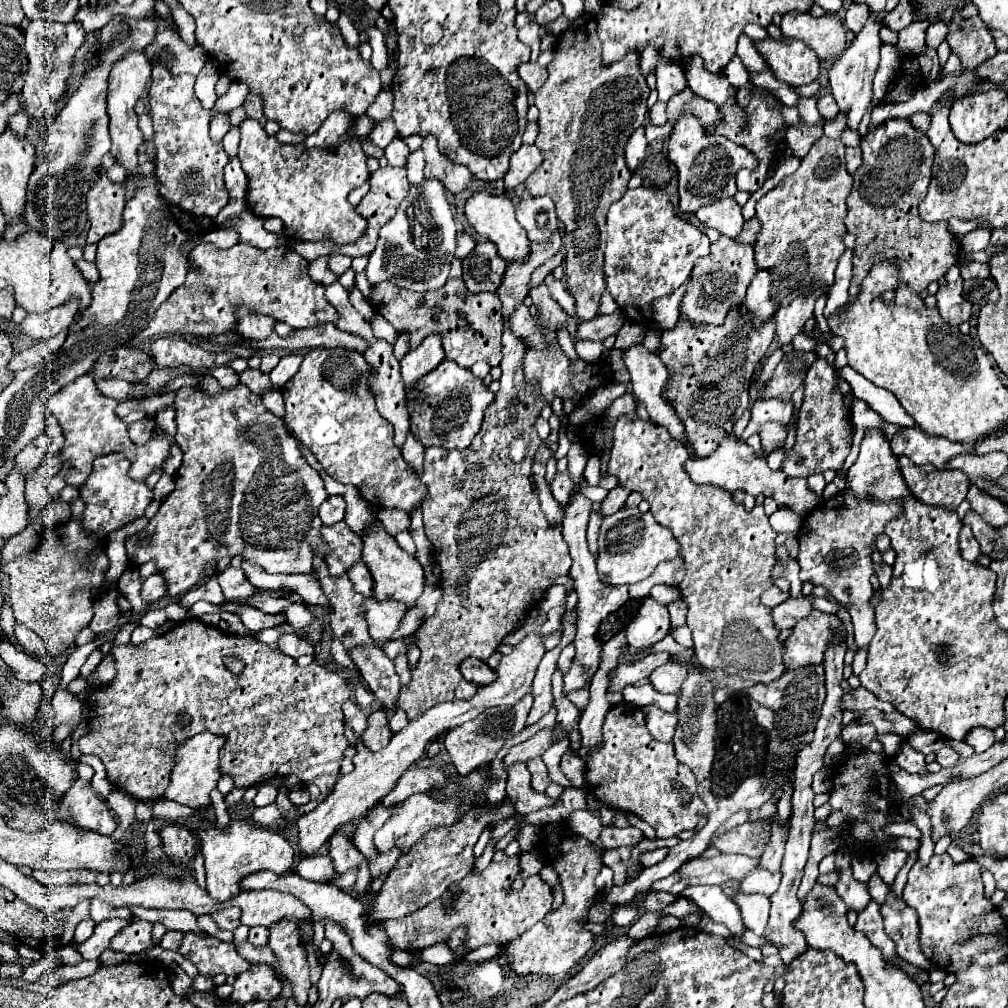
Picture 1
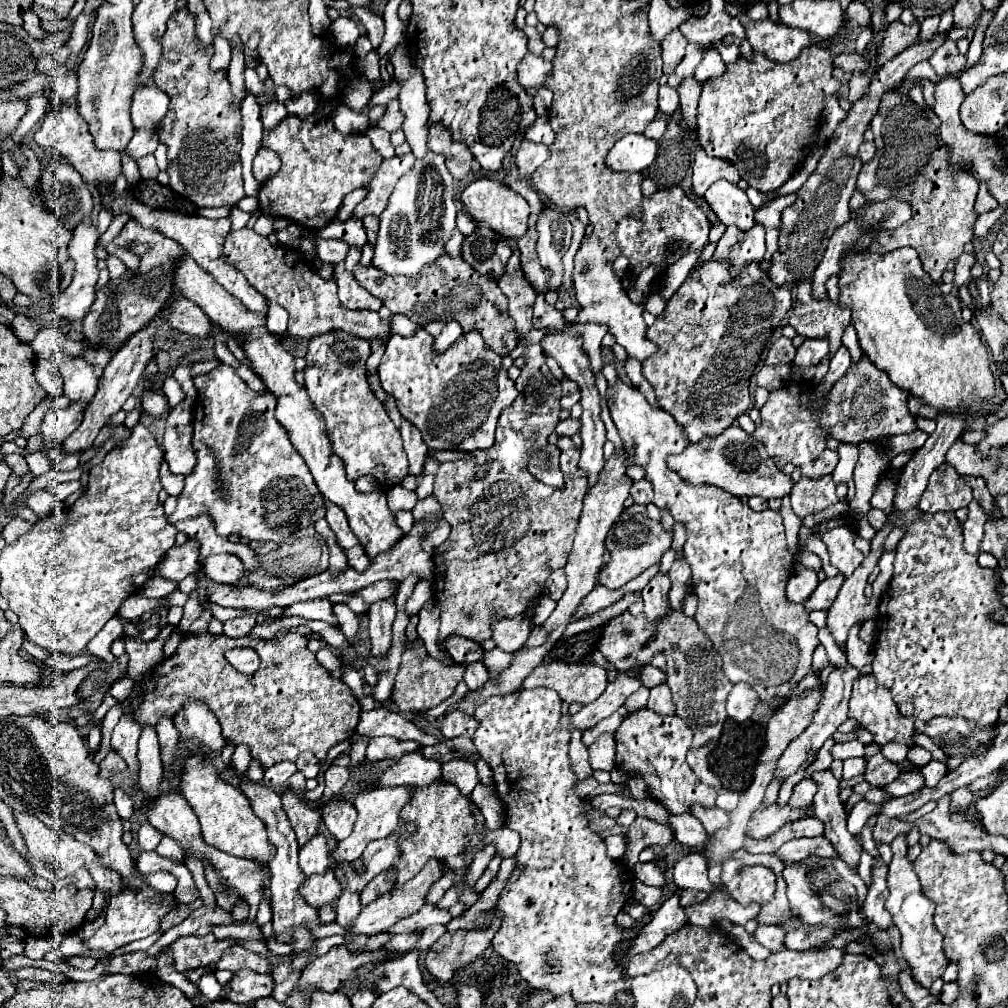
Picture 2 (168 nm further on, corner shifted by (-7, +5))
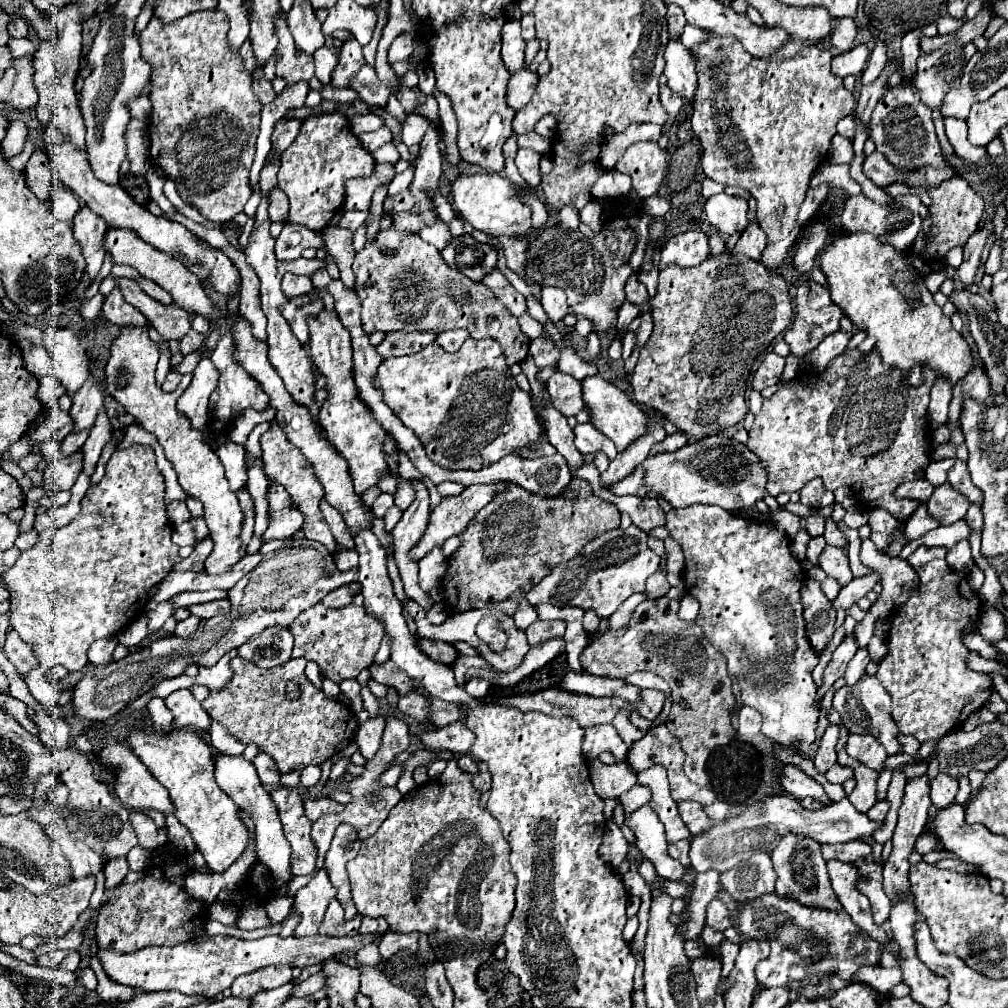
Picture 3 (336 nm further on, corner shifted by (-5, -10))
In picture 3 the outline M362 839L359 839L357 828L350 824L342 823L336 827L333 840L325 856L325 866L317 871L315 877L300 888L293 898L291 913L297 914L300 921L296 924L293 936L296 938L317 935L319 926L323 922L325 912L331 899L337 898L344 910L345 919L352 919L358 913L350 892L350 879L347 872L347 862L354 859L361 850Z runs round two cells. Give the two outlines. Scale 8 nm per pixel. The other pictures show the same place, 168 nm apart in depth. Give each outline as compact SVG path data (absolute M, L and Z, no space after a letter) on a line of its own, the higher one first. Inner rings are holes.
M342 823L336 827L333 840L325 856L327 876L336 889L336 898L343 906L345 919L352 919L358 913L350 892L350 879L347 862L354 859L361 850L362 839L359 839L357 828Z
M321 868L316 873L293 898L291 913L300 917L293 933L296 938L317 935L330 900L336 898L336 889L329 881L326 869Z

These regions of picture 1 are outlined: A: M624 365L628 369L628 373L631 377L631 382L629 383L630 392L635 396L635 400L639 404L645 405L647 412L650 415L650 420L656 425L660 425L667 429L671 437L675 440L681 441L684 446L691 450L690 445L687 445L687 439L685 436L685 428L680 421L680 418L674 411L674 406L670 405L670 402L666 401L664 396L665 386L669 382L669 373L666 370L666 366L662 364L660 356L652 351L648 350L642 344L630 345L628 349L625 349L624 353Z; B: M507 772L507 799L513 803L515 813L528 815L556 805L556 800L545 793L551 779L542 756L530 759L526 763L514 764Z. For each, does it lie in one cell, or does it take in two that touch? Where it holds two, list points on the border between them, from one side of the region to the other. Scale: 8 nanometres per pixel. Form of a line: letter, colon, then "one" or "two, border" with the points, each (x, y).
A: one
B: two, border (525, 763), (530, 776), (530, 785), (535, 790), (544, 792)

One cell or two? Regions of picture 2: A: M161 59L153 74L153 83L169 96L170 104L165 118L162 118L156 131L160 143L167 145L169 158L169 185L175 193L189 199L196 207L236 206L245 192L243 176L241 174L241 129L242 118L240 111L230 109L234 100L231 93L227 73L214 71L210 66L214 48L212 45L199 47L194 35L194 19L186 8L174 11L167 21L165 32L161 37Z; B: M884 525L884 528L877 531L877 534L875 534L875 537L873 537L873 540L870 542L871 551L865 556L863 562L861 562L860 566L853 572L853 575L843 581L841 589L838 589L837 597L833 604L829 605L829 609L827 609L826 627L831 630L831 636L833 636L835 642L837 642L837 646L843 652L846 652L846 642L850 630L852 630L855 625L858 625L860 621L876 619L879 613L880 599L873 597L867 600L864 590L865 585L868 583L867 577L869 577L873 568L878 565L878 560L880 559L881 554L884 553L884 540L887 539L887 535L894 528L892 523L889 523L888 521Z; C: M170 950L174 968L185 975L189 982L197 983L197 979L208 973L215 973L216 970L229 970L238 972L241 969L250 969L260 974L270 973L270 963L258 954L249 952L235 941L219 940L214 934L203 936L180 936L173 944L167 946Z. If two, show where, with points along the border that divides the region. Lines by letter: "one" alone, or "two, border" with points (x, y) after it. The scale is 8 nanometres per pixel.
A: one
B: one
C: two, border (236, 944), (229, 945), (220, 954), (213, 966), (216, 969)

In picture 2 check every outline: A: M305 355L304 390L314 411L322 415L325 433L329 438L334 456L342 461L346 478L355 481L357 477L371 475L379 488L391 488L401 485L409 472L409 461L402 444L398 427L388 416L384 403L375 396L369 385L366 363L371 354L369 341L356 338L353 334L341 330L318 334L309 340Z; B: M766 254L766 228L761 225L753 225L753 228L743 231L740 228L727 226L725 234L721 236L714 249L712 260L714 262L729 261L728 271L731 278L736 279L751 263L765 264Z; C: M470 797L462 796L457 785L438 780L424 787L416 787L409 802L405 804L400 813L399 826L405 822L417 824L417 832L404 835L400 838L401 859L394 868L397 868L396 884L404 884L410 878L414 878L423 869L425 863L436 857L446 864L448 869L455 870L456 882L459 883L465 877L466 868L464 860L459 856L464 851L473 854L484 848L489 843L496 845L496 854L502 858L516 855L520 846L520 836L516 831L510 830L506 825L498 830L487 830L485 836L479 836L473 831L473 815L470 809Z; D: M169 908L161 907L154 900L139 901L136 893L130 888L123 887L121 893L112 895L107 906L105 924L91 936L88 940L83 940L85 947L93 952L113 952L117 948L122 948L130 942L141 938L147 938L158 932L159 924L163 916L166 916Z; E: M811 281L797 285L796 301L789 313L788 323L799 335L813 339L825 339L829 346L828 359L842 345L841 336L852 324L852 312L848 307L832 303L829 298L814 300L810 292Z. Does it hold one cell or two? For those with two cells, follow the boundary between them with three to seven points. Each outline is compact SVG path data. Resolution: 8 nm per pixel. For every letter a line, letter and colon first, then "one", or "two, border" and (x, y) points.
A: one
B: one
C: one
D: one
E: one

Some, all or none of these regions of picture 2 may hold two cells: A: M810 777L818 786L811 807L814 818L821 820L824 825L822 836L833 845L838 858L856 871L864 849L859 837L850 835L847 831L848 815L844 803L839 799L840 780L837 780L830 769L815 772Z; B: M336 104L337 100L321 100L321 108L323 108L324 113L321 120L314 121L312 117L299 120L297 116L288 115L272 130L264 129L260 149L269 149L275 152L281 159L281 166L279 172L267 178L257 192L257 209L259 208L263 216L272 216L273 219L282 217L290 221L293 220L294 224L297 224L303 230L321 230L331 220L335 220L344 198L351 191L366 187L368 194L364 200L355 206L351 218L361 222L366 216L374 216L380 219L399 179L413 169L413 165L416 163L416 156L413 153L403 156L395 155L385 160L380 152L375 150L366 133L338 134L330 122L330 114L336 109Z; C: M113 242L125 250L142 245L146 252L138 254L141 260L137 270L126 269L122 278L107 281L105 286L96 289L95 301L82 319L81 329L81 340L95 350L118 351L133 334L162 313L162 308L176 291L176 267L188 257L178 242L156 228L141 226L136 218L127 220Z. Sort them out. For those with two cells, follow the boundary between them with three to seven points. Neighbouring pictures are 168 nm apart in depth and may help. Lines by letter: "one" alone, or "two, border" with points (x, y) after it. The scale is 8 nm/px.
A: one
B: two, border (383, 158), (376, 173), (366, 184), (366, 187)
C: one

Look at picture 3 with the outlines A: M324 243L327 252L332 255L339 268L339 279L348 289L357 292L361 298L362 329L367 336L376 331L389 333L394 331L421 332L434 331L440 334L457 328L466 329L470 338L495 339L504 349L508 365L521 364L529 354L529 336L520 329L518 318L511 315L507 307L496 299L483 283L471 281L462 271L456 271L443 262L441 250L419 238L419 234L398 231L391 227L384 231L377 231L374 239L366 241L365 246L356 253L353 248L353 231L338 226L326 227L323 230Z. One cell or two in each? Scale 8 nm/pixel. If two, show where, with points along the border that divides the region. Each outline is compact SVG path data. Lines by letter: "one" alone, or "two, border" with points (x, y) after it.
A: two, border (356, 253), (351, 265), (355, 277), (355, 289)

